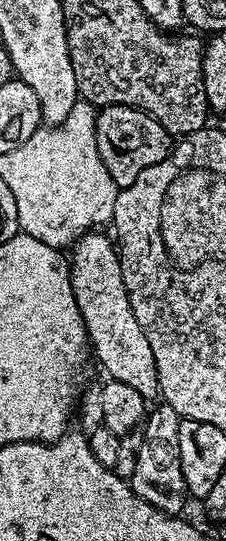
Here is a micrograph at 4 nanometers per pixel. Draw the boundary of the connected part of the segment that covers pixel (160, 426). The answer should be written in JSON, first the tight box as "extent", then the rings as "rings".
{"extent":[130,404,189,515],"rings":[[[166,404],[147,411],[142,423],[142,448],[138,448],[138,465],[130,479],[132,490],[146,504],[158,508],[163,514],[183,515],[184,501],[189,501],[188,485],[182,476],[182,460],[178,452],[178,428],[181,416]]]}

